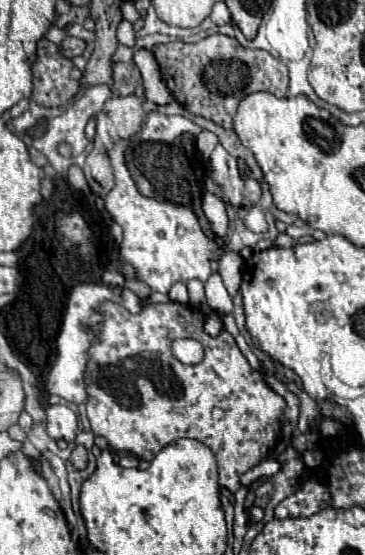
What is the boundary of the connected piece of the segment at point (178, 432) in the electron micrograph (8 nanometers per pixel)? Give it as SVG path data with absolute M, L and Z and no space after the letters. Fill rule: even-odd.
M108 302L108 304L100 304L100 310L104 312L104 324L102 324L102 332L100 332L100 340L90 348L88 352L88 366L86 366L86 374L84 374L84 380L88 384L88 402L86 402L86 410L88 410L88 420L90 420L90 426L92 426L92 432L96 436L104 436L110 444L110 448L114 450L122 450L122 452L130 452L142 460L152 460L164 446L176 442L178 438L194 438L194 440L200 440L202 444L206 444L214 456L216 456L216 462L218 462L218 472L220 472L220 486L230 490L230 492L236 492L240 488L240 476L254 468L256 464L260 464L262 460L268 458L272 446L282 440L282 412L286 408L286 402L282 396L278 396L270 386L268 382L264 380L264 374L254 370L248 360L244 358L244 354L240 352L240 348L236 346L236 340L232 338L232 334L228 330L220 330L218 336L208 336L204 332L204 314L196 308L192 308L192 304L180 304L180 302L166 302L166 304L156 304L156 306L144 306L140 314L130 314L126 308L122 308L120 304L114 304L114 302ZM176 338L194 338L198 340L202 346L204 346L204 360L200 364L194 364L194 366L186 366L182 364L180 360L174 358L172 354L172 342Z

